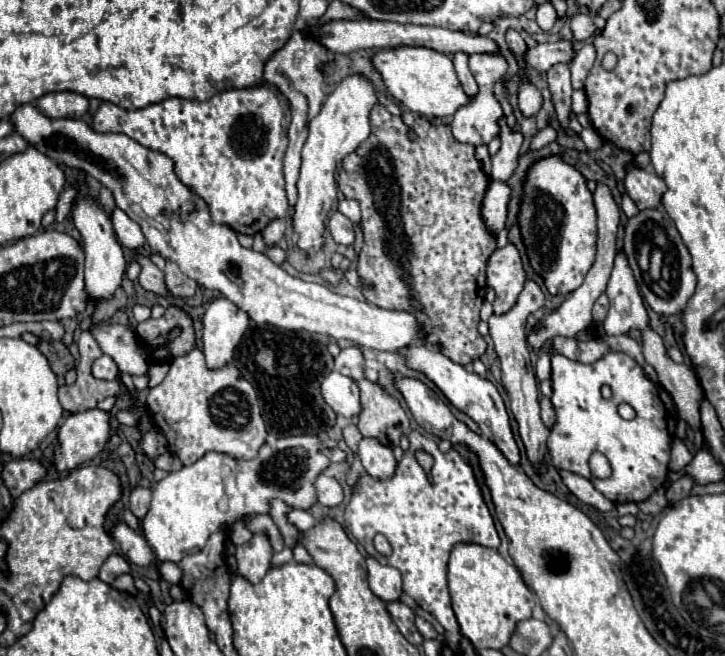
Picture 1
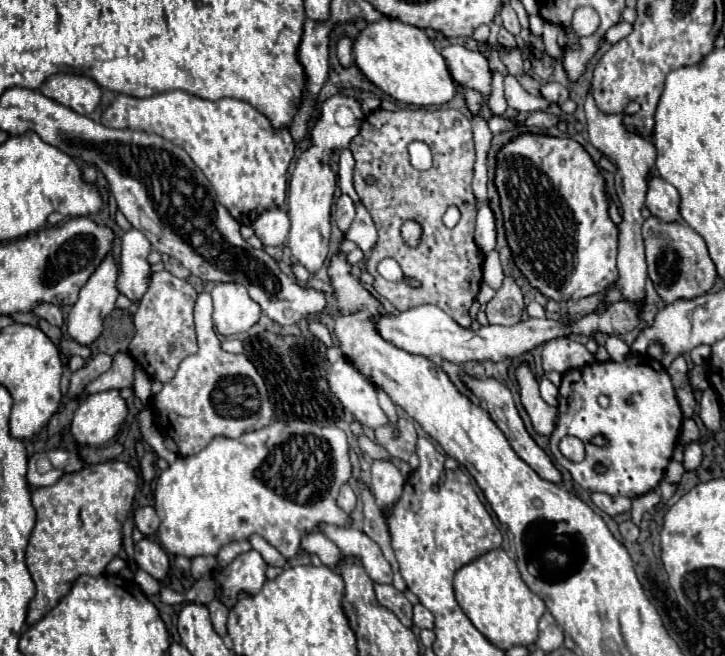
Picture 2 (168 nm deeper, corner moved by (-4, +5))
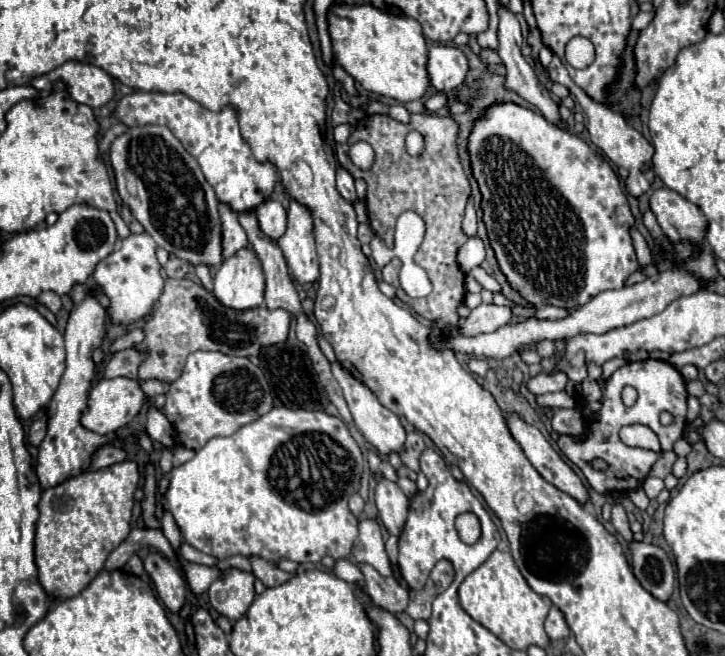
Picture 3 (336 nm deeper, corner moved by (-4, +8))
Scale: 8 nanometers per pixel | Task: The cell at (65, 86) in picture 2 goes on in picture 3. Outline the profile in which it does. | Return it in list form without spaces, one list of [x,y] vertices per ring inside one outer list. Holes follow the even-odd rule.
[[[67,61],[55,71],[35,77],[29,85],[35,87],[39,93],[49,93],[55,81],[65,83],[67,93],[73,101],[85,103],[93,109],[109,103],[115,95],[113,77],[101,67],[95,67],[91,63],[81,63],[81,61]]]

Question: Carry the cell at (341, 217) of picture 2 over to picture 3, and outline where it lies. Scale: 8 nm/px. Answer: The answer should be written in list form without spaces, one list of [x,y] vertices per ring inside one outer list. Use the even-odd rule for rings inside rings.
[[[337,167],[337,191],[349,201],[349,203],[353,203],[353,199],[355,199],[355,185],[353,185],[353,175],[347,171],[347,169],[343,169],[343,167]]]

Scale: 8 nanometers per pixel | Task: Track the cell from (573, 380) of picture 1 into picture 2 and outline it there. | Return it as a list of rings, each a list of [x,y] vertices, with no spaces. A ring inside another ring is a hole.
[[[631,352],[623,362],[609,360],[595,366],[573,368],[563,374],[557,410],[559,420],[549,436],[549,448],[555,460],[571,472],[573,480],[581,488],[589,492],[607,492],[611,496],[621,494],[627,498],[637,498],[653,490],[663,480],[681,430],[683,414],[677,404],[671,378],[661,362]],[[599,394],[609,396],[611,402],[607,408],[597,404]],[[627,400],[633,404],[627,404]],[[599,434],[607,438],[605,446],[593,444],[593,438]],[[563,436],[575,436],[585,444],[587,456],[583,462],[575,464],[561,456],[557,446]],[[597,464],[607,470],[597,472]]]

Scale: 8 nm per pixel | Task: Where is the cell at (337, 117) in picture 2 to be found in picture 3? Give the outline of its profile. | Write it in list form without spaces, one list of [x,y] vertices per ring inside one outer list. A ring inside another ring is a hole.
[[[291,201],[289,217],[287,217],[287,231],[277,241],[291,271],[293,281],[305,285],[315,283],[319,279],[319,263],[315,253],[315,239],[311,233],[311,213],[307,207]]]

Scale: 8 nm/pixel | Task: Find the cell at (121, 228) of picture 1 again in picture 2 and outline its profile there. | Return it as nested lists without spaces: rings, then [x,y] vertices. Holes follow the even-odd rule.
[[[137,228],[125,232],[121,240],[121,260],[119,260],[119,292],[133,302],[139,302],[149,286],[149,262],[147,262],[149,252],[151,252],[151,244],[143,236],[143,232],[139,232]]]

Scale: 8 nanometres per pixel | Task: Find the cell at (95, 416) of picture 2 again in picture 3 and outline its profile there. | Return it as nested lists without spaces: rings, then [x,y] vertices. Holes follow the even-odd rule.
[[[115,377],[115,379],[101,379],[89,393],[89,407],[83,413],[81,423],[99,433],[99,435],[107,435],[117,431],[119,427],[127,425],[145,405],[147,397],[141,389],[141,379],[129,379],[129,377]]]

